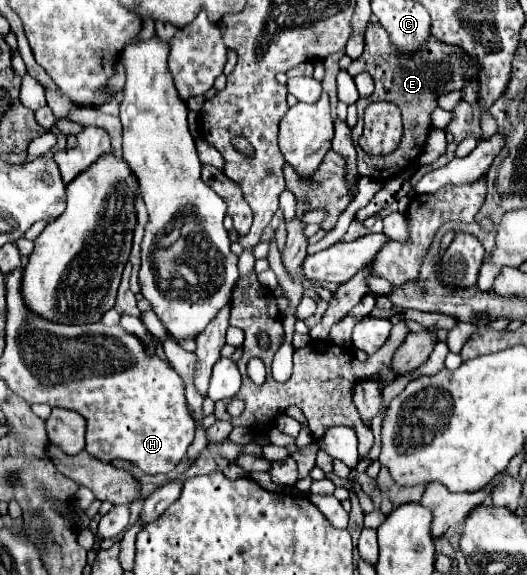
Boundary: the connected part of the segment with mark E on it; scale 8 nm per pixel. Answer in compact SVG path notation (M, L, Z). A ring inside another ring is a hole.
M368 24L364 52L360 58L352 60L352 64L348 66L350 76L356 76L360 72L372 74L372 78L376 82L376 90L372 96L360 98L356 102L358 122L352 128L352 142L358 152L358 174L368 176L372 180L390 180L392 176L396 176L398 172L402 172L404 168L414 164L414 160L422 152L426 138L428 138L428 132L430 132L430 114L438 106L436 98L440 94L460 90L466 80L476 80L478 78L478 64L474 64L474 60L470 56L466 56L466 52L462 52L462 48L448 46L436 38L430 38L428 44L424 48L420 48L420 52L416 52L416 56L412 56L412 58L400 56L392 48L392 44L388 44L388 34L384 32L384 28L380 24ZM376 100L394 102L402 112L402 124L404 124L402 142L394 152L390 152L386 156L370 156L358 144L358 138L362 134L364 110L370 102L376 102Z

